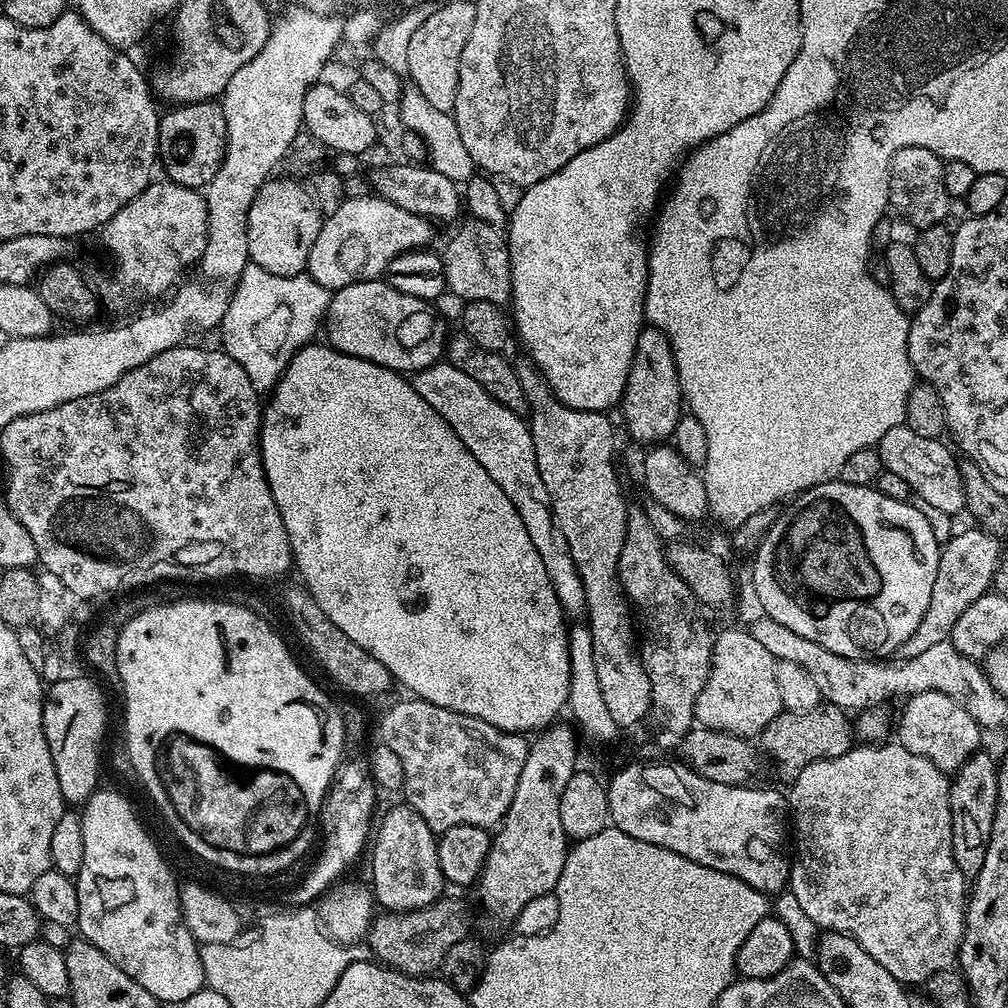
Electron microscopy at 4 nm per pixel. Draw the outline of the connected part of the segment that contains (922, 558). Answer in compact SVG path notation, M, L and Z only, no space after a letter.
M838 478L801 492L788 506L785 512L777 515L774 526L754 553L753 560L756 561L752 564L752 588L764 607L763 615L769 616L774 622L782 622L786 630L794 630L794 634L802 634L802 638L810 638L810 642L818 642L818 646L826 646L826 650L834 650L834 654L842 654L851 660L888 658L899 653L902 642L906 642L906 638L918 630L918 622L922 622L922 614L926 614L926 606L930 606L930 594L934 594L934 574L938 574L942 544L935 540L930 522L909 501L886 498L886 494L874 486L850 486Z

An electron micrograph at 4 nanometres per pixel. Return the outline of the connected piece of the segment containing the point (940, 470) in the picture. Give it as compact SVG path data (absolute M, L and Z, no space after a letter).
M902 423L894 426L894 430L886 430L886 434L882 434L878 451L884 463L884 471L898 474L905 482L910 482L915 496L924 498L935 509L951 514L963 513L964 480L960 476L957 457L952 457L953 449L948 449L944 443L943 439L922 438L914 434L907 423Z

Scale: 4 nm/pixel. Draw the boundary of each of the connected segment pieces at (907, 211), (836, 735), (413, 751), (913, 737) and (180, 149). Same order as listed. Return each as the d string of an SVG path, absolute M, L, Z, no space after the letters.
M903 147L892 159L889 168L888 200L889 207L895 210L908 222L910 222L917 231L928 229L930 226L943 223L950 212L950 203L952 197L945 186L945 161L940 156L934 154L932 150L926 147Z
M824 702L819 708L805 712L781 711L760 733L758 740L763 751L776 763L776 772L785 782L798 778L800 771L810 762L846 754L854 747L854 724L843 708Z
M419 698L407 699L400 700L385 710L384 717L380 720L380 737L378 737L379 743L394 750L398 754L399 761L402 762L402 771L405 775L402 792L403 795L408 795L405 796L407 804L420 814L426 822L426 826L430 826L430 830L437 834L450 830L450 826L462 826L463 824L487 829L499 825L503 821L504 815L508 813L508 807L514 798L514 790L518 790L518 778L522 774L522 766L526 766L529 741L519 732L503 732L498 730L498 726L490 726L490 722L482 722L473 716L446 710L442 706L434 706L434 702L426 702Z
M923 692L907 697L903 701L904 709L900 712L900 721L895 721L895 739L910 754L918 754L945 774L955 774L956 771L968 761L969 756L981 751L980 735L982 729L980 723L966 711L950 694L941 692Z
M216 100L181 104L167 109L160 117L159 163L163 175L176 184L203 189L218 174L228 150L228 131L223 107Z

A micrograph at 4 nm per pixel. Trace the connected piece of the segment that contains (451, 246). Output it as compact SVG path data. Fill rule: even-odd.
M465 219L465 224L448 240L442 251L444 282L460 302L494 302L507 305L512 298L512 267L505 233L481 220Z

